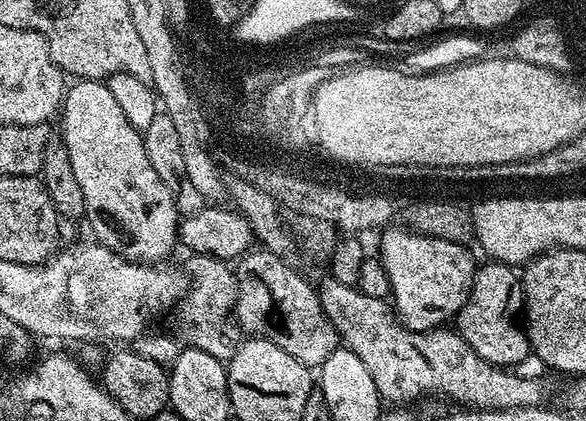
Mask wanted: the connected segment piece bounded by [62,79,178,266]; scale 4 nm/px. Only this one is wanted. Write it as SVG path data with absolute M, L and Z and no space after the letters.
M77 79L73 84L76 85L73 88L71 85L65 91L62 101L62 139L70 154L70 166L74 166L78 186L82 186L85 209L89 213L96 212L100 220L108 219L116 227L117 234L128 239L109 239L107 246L111 252L116 252L126 260L135 260L137 264L149 266L167 261L172 247L178 244L178 209L172 191L164 185L162 178L158 178L154 166L150 166L141 129L130 126L126 114L122 114L122 106L118 106L114 94L110 94L107 83Z

